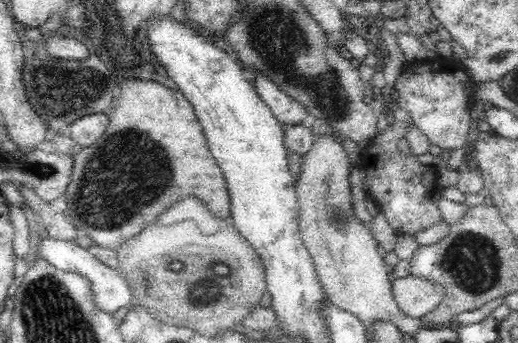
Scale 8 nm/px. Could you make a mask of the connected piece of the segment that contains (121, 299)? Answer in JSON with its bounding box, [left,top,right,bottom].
[37,237,134,314]

